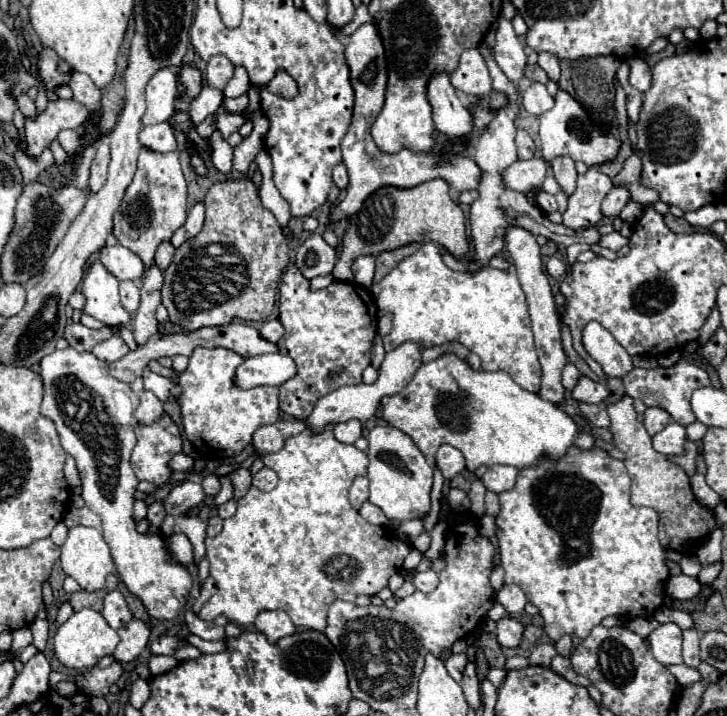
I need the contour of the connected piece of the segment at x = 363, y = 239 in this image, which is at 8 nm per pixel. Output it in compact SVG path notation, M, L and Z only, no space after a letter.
M433 179L411 189L381 187L365 199L363 207L353 217L349 217L349 229L343 239L345 245L333 269L335 281L345 281L345 275L351 275L353 259L361 255L379 255L381 251L391 251L413 241L435 241L455 257L465 257L469 253L465 213L449 197L449 183L445 179Z

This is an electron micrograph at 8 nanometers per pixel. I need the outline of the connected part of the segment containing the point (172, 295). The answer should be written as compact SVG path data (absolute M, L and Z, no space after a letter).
M249 179L215 183L205 195L205 207L207 217L203 231L185 241L175 251L171 265L165 269L165 285L161 295L163 305L169 311L169 319L179 323L183 331L195 331L205 325L227 325L235 317L241 321L265 321L275 309L277 285L289 263L287 237L281 225L275 215L261 205L257 187Z

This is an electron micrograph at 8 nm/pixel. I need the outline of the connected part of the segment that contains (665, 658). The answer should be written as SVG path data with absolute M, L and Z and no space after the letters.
M661 625L649 635L651 653L663 665L675 665L683 661L681 641L683 641L683 631L677 625Z

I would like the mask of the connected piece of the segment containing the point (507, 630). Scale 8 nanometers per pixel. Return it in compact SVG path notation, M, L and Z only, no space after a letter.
M501 619L497 623L497 643L501 647L517 647L523 637L523 623L519 619Z

